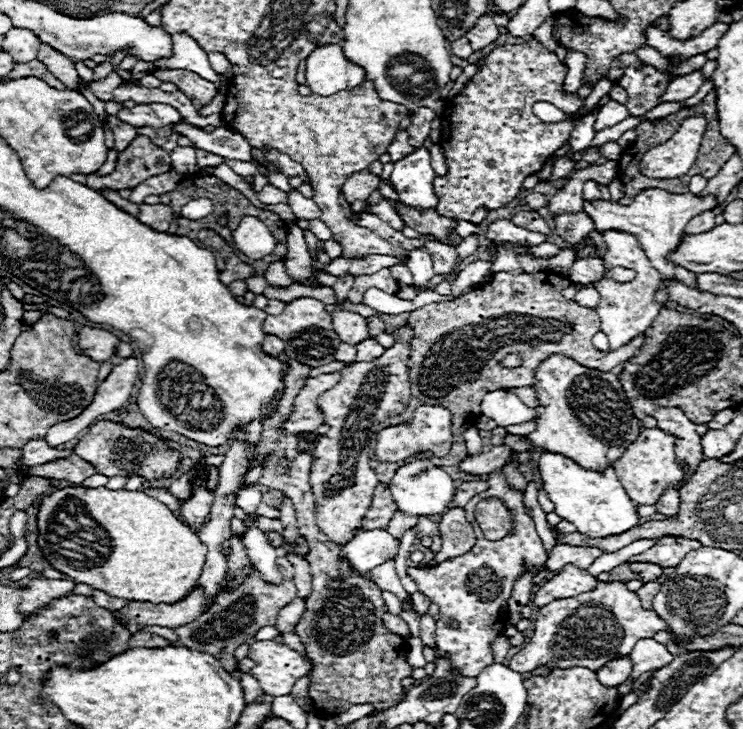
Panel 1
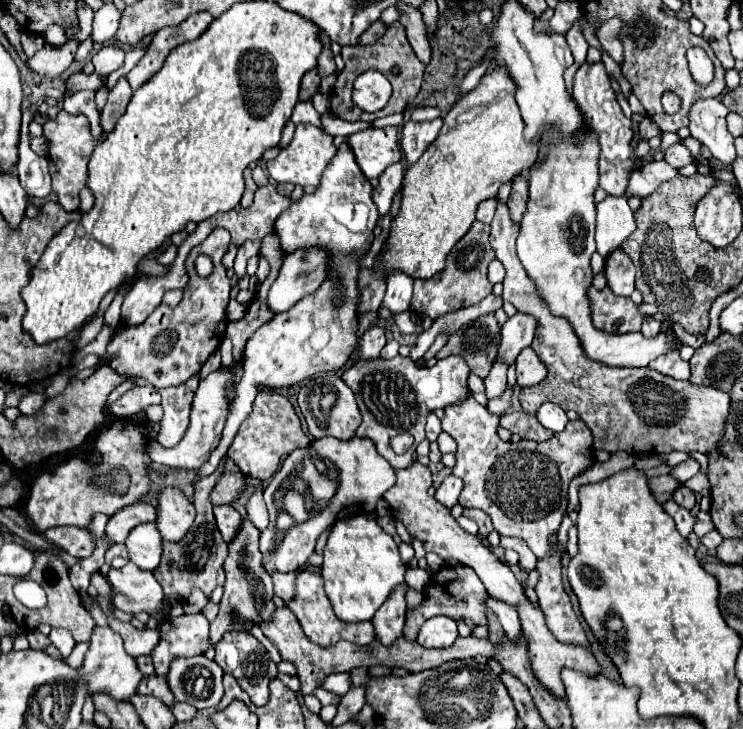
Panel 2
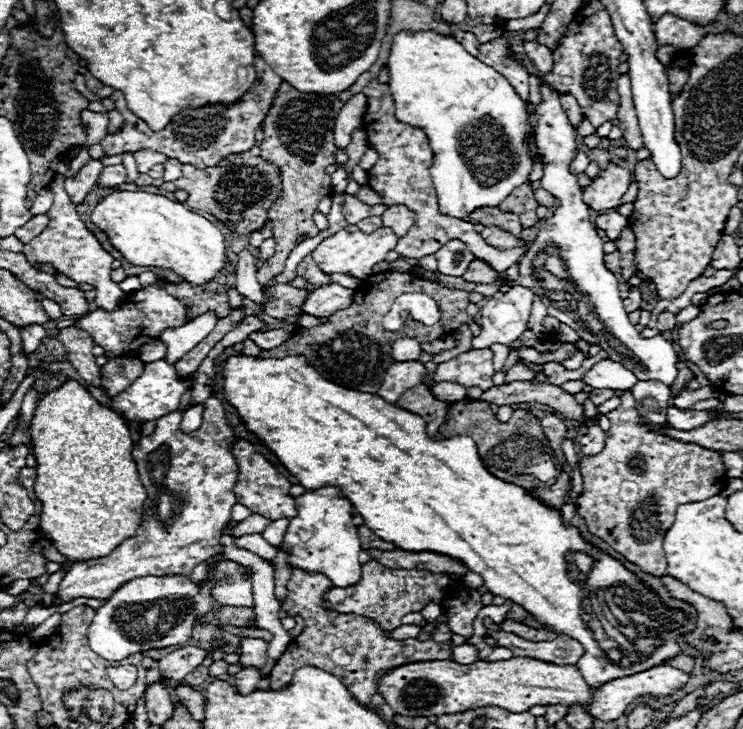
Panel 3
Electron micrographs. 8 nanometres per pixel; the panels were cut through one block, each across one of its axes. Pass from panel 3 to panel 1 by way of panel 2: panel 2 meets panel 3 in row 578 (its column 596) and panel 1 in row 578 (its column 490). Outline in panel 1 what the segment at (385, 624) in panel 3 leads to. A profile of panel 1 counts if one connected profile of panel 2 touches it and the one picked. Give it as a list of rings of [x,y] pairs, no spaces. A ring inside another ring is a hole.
[[[234,536],[230,540],[230,556],[226,562],[228,562],[228,570],[226,570],[226,576],[222,582],[222,590],[228,588],[228,582],[226,582],[228,578],[232,578],[234,586],[240,586],[252,568],[252,560],[248,558],[248,550],[244,546],[242,536]]]

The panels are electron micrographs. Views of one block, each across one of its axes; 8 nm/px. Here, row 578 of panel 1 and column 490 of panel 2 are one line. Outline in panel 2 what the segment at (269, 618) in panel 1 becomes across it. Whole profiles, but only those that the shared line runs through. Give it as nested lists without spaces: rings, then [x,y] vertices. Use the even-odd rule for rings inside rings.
[[[474,222],[472,228],[464,238],[458,240],[458,244],[452,248],[446,260],[444,272],[428,278],[428,280],[414,280],[414,294],[410,308],[416,314],[428,314],[432,320],[474,306],[480,300],[484,300],[488,294],[492,294],[492,284],[488,282],[488,264],[494,260],[492,246],[488,242],[490,226],[482,222]]]

